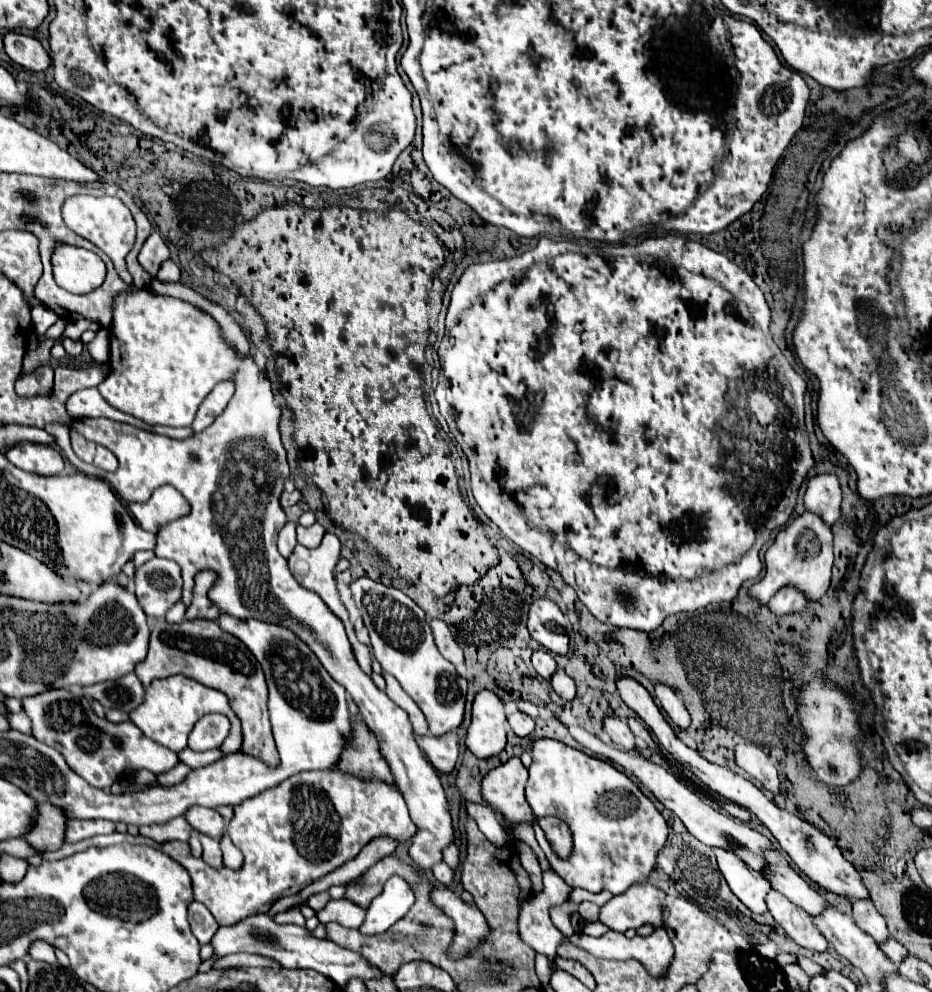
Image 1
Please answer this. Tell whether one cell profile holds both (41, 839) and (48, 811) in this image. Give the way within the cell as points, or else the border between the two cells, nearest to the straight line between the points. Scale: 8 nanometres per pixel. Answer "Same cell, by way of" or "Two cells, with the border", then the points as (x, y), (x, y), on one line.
Same cell, by way of (42, 826)

